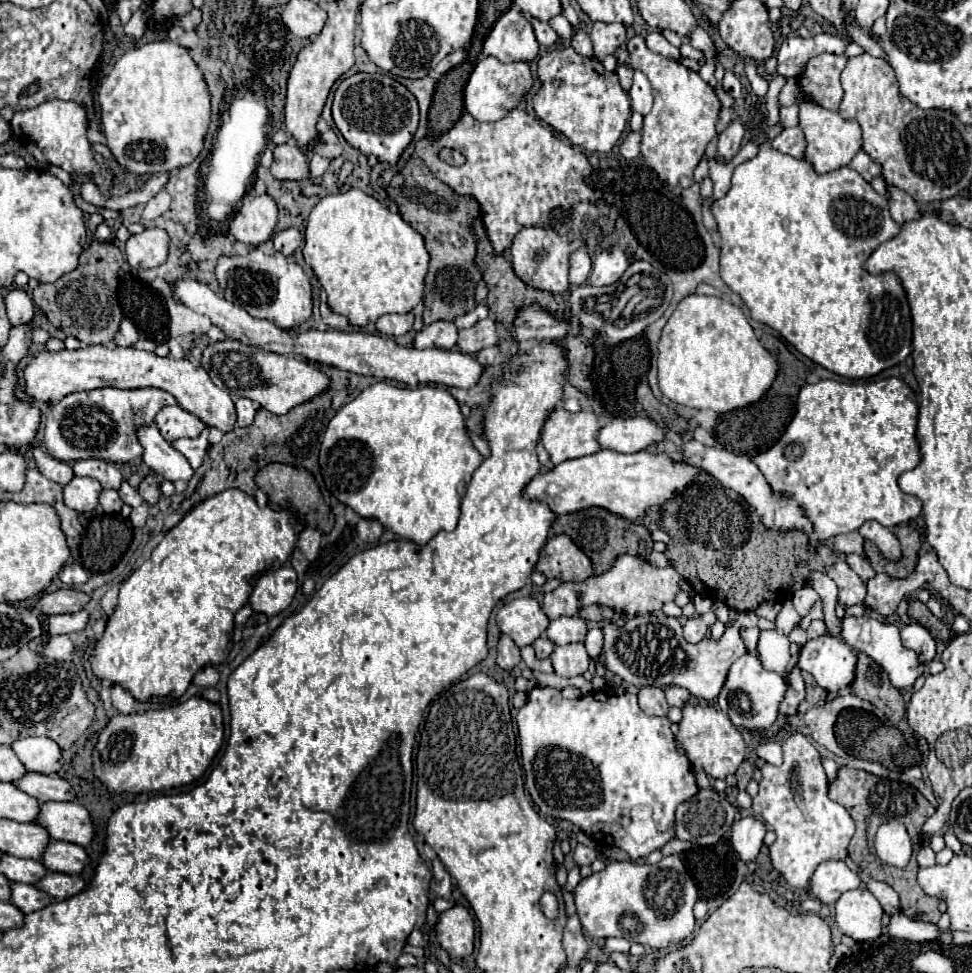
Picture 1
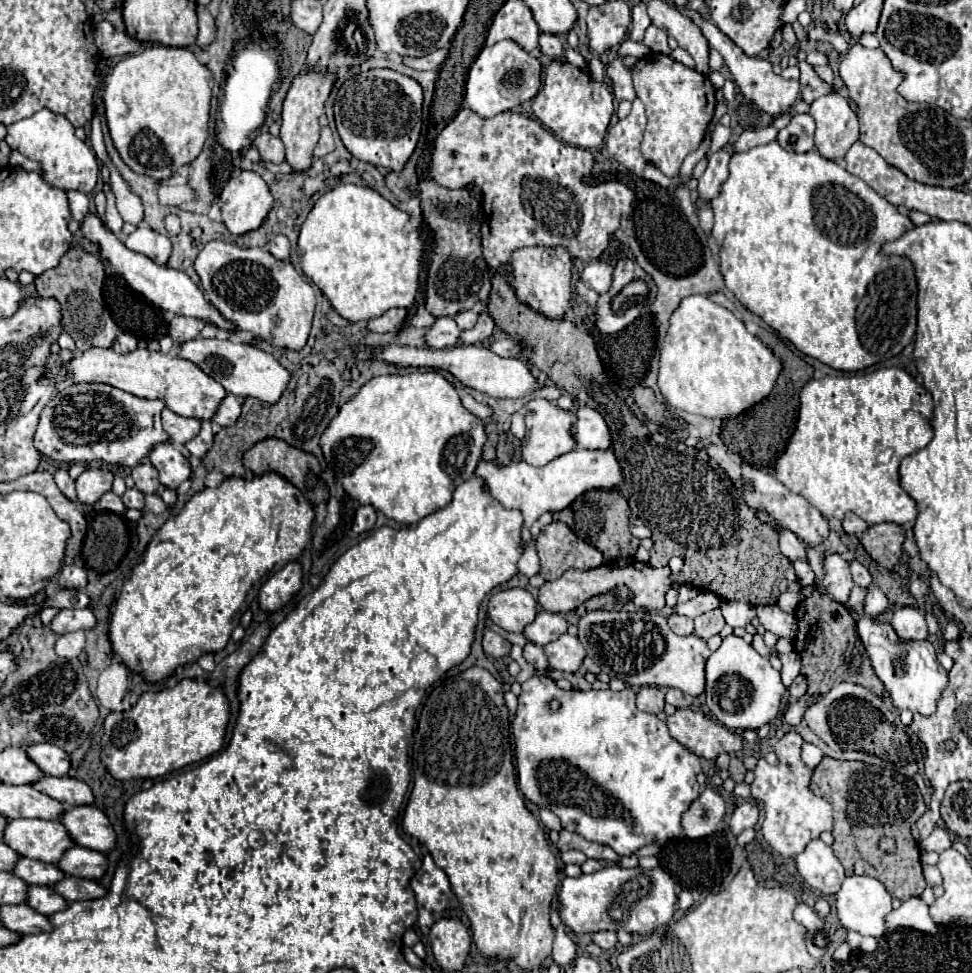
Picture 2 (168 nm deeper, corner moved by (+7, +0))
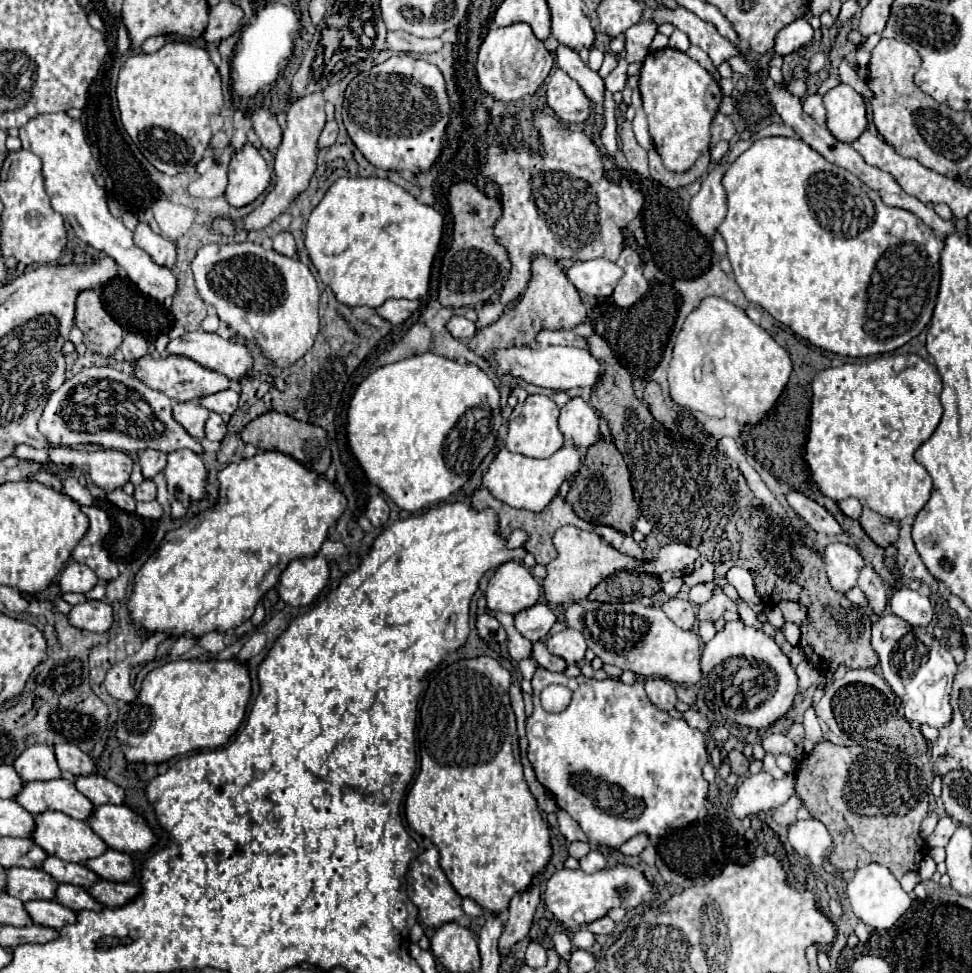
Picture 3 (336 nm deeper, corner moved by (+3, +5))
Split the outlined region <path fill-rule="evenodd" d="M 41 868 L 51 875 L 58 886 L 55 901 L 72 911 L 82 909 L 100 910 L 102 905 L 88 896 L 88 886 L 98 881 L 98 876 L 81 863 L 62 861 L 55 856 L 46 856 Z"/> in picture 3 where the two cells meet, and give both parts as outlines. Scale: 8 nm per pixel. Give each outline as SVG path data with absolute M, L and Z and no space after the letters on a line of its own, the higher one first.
M46 856L42 862L41 868L51 875L55 881L70 885L79 885L88 889L88 886L94 885L98 881L98 876L87 869L81 863L62 861L55 856Z
M65 883L58 884L55 891L55 901L72 911L100 910L102 907L98 901L93 900L93 897L88 896L86 888Z

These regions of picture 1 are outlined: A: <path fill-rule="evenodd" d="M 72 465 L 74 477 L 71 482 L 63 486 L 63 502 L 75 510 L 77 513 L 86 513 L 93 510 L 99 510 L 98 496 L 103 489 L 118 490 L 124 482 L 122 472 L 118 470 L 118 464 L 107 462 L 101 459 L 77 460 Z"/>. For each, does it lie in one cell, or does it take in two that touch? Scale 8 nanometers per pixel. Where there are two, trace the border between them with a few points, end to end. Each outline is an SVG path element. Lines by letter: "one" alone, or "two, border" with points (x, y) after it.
A: two, border (74, 477), (93, 477), (103, 488)

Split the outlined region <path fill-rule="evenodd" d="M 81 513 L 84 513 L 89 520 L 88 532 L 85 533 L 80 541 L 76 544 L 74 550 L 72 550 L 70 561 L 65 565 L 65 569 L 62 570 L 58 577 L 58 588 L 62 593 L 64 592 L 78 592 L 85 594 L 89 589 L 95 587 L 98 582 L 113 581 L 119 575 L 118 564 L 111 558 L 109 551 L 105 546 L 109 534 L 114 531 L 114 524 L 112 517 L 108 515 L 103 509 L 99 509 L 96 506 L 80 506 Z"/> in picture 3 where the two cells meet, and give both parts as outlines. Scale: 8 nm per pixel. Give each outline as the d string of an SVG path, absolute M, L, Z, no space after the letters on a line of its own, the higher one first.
M82 505L80 509L88 517L89 528L72 550L70 560L88 565L98 576L99 582L107 584L119 575L118 564L105 546L109 534L114 531L112 517L94 505Z
M74 560L67 562L57 580L58 588L62 593L78 592L81 594L85 594L99 582L98 576L88 565L83 565Z

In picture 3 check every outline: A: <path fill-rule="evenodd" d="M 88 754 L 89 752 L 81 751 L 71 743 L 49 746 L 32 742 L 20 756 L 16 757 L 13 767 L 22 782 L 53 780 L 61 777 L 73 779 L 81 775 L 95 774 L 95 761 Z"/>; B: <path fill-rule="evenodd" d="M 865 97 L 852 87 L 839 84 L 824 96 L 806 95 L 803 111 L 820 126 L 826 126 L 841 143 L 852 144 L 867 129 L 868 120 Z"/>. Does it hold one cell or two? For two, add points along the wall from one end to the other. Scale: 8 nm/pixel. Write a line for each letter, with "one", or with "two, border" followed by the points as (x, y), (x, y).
A: two, border (51, 746), (50, 748), (62, 776)
B: two, border (822, 96), (821, 101), (825, 112), (825, 125)

